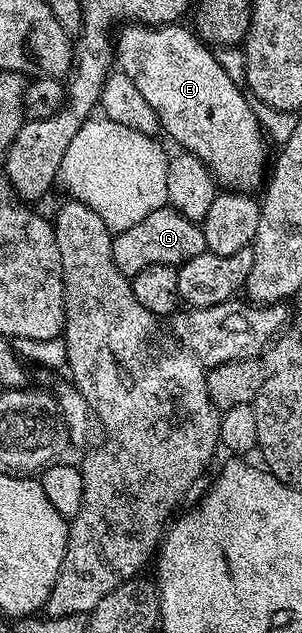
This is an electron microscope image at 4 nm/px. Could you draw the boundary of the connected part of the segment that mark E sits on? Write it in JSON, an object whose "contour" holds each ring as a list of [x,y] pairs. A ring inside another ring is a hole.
{"contour":[[[181,23],[126,24],[122,28],[125,30],[115,37],[116,64],[120,72],[125,73],[127,79],[135,83],[135,87],[139,87],[143,99],[147,99],[147,103],[155,107],[155,115],[161,121],[161,129],[169,132],[170,139],[178,141],[184,152],[195,154],[212,171],[218,186],[229,191],[260,190],[267,173],[265,137],[261,134],[261,125],[257,122],[256,115],[249,110],[250,98],[243,92],[242,86],[236,85],[231,75],[227,75],[225,68],[217,62],[216,52],[202,41],[192,28],[184,29],[183,26]]]}

